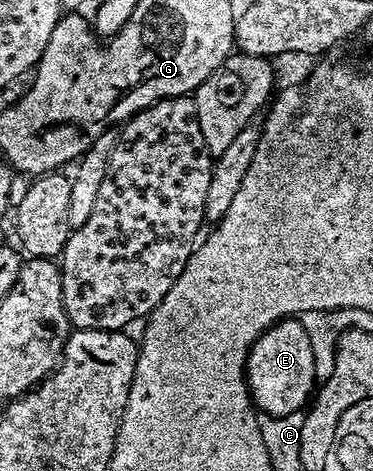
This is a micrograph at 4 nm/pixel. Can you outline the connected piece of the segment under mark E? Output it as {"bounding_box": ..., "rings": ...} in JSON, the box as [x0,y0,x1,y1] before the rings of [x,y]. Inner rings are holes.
{"bounding_box":[246,317,316,414],"rings":[[[298,317],[279,319],[273,327],[263,331],[261,337],[250,347],[246,357],[246,388],[252,392],[266,411],[282,414],[298,406],[304,391],[300,391],[302,377],[308,377],[308,359],[316,359],[316,349],[310,344],[311,332]]]}

